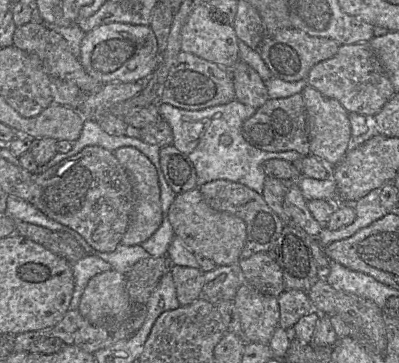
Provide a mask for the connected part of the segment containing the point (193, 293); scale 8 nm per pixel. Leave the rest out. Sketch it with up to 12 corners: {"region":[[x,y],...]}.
{"region":[[172,265],[170,272],[181,306],[199,298],[200,269]]}

